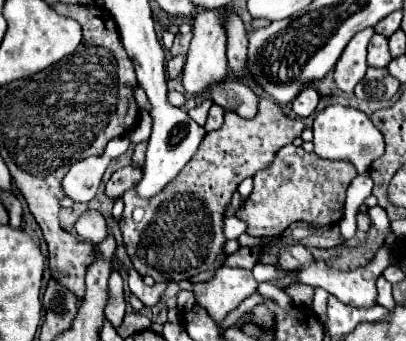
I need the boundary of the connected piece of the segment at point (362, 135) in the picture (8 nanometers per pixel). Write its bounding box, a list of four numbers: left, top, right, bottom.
[314,104,384,174]

